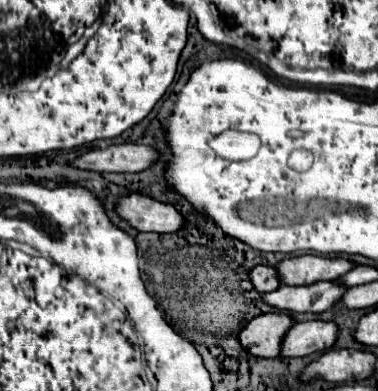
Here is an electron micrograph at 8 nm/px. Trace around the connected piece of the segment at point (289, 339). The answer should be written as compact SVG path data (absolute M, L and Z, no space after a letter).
M299 322L293 324L281 340L281 358L309 356L313 352L329 350L337 338L337 326L333 322Z

